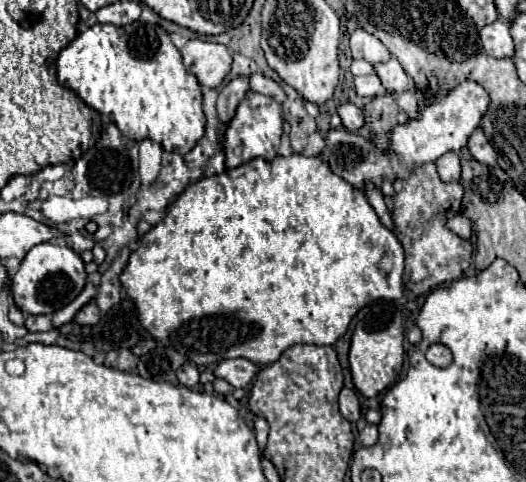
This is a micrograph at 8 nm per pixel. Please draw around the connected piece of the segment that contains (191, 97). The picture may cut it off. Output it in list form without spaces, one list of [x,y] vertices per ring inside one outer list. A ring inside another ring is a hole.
[[[133,22],[129,26],[95,24],[81,32],[57,58],[57,78],[59,82],[73,90],[87,106],[95,108],[99,114],[111,116],[123,136],[131,140],[151,138],[163,146],[165,152],[189,154],[193,146],[205,134],[205,114],[201,110],[201,84],[195,74],[187,72],[181,54],[171,42],[169,34],[157,24]]]

